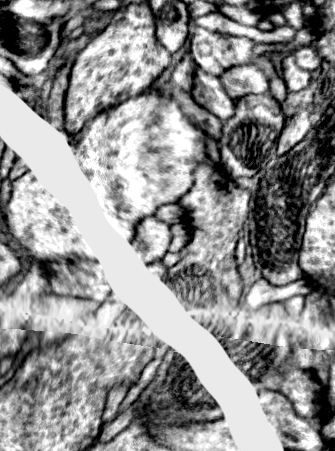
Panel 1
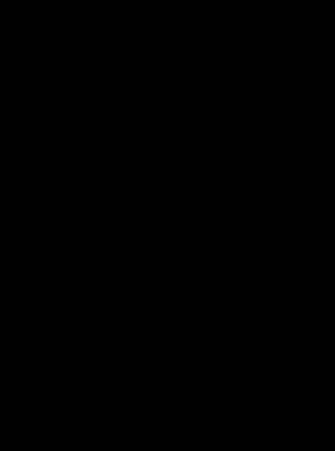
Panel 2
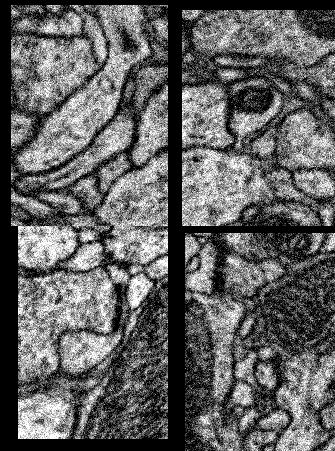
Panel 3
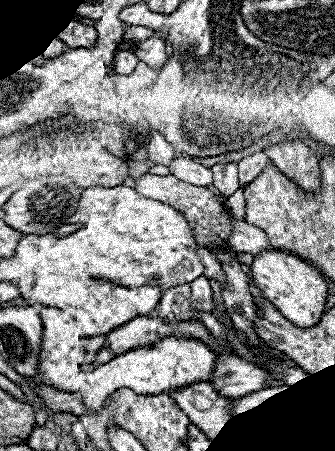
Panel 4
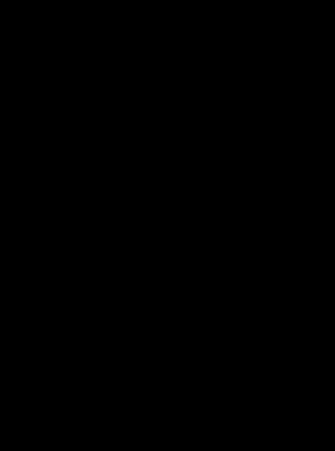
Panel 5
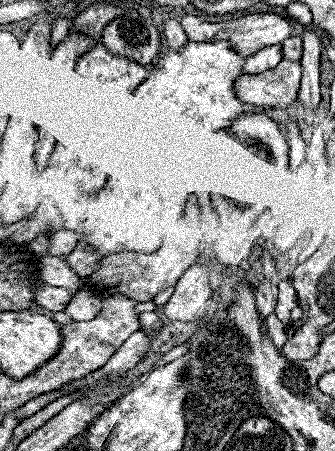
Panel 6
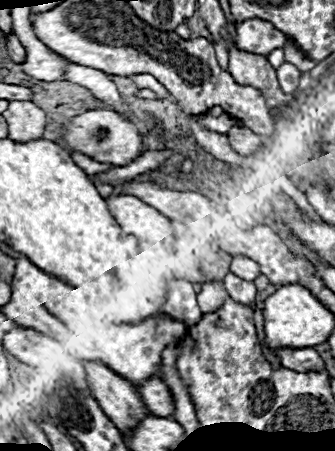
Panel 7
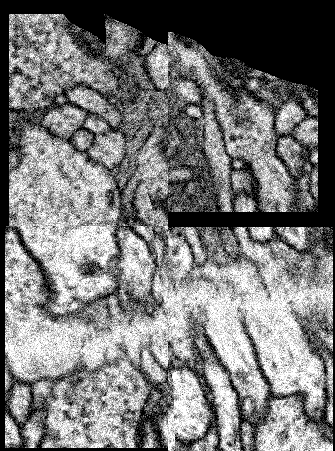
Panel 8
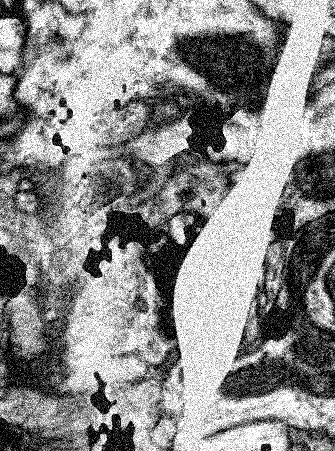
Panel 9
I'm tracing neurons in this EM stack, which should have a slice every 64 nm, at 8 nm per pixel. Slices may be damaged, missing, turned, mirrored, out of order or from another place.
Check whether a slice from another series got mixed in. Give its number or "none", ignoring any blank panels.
9

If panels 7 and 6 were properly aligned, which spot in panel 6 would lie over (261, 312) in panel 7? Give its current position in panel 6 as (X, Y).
(32, 316)

